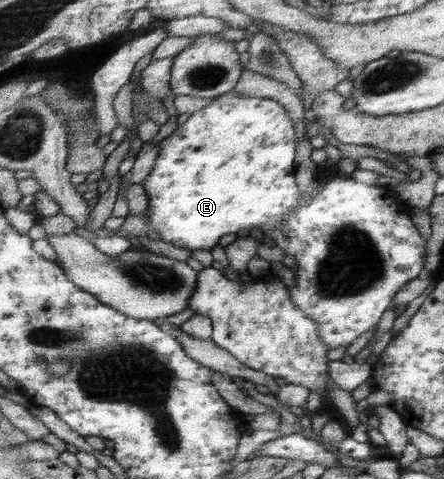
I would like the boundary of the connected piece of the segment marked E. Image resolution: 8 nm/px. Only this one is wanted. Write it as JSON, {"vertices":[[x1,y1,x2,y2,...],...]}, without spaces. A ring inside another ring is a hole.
{"vertices":[[230,90,204,110,190,115,166,138,157,143,158,156,150,174,140,185,148,196,145,216,163,242,188,251,212,250,226,234,259,227,287,256,297,261,296,287,291,294,296,305,319,324,328,350,349,346,382,320,396,294,408,282,426,274,426,241,412,222,410,208,396,198,393,190,356,183,332,167,317,170,319,192,310,202,299,204,296,182,296,130,288,110,276,100,242,96]]}

